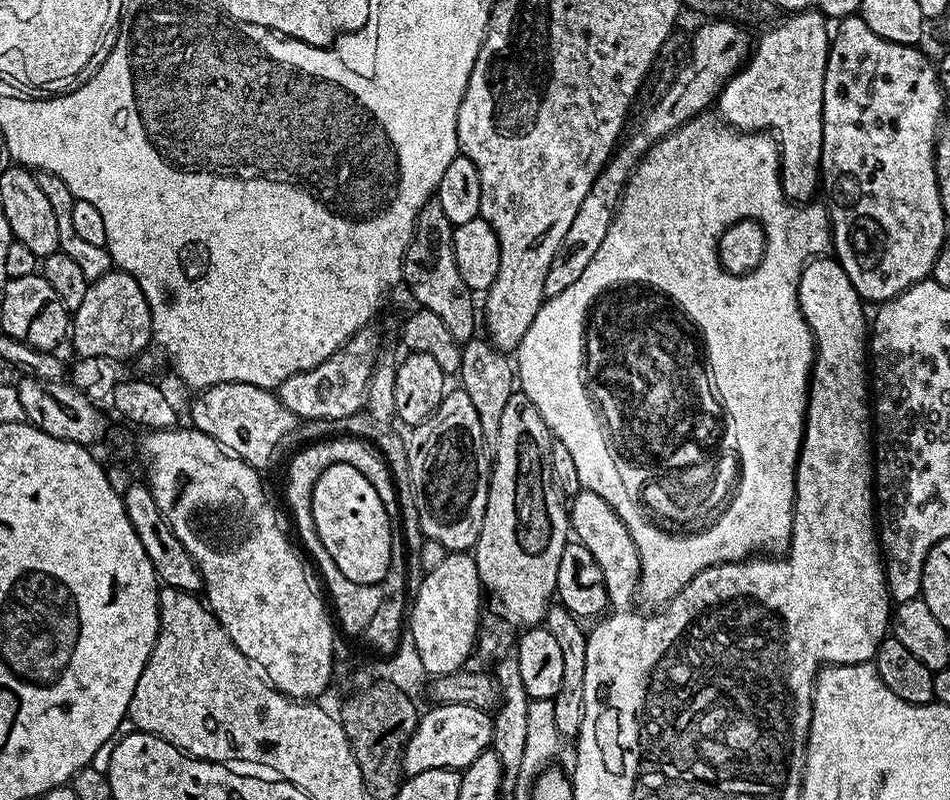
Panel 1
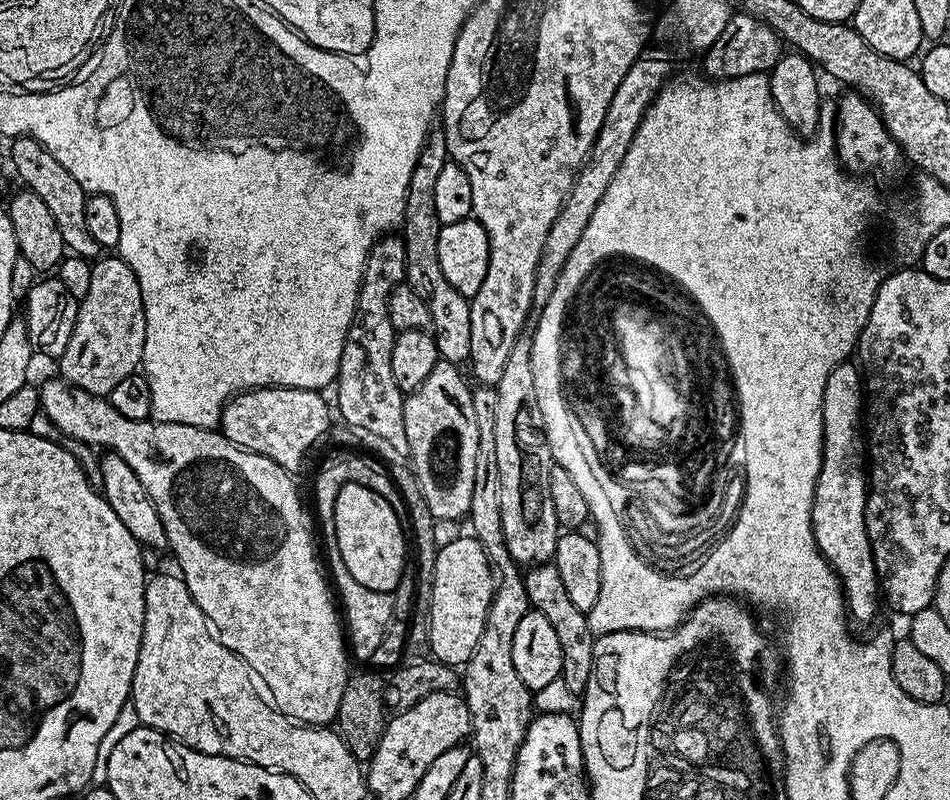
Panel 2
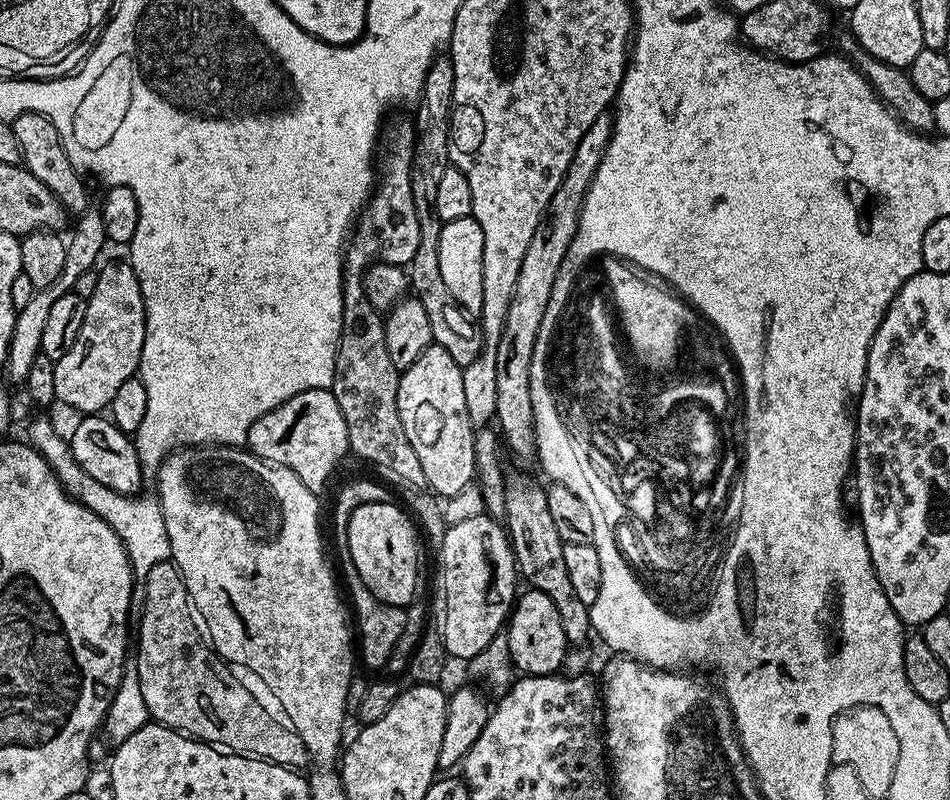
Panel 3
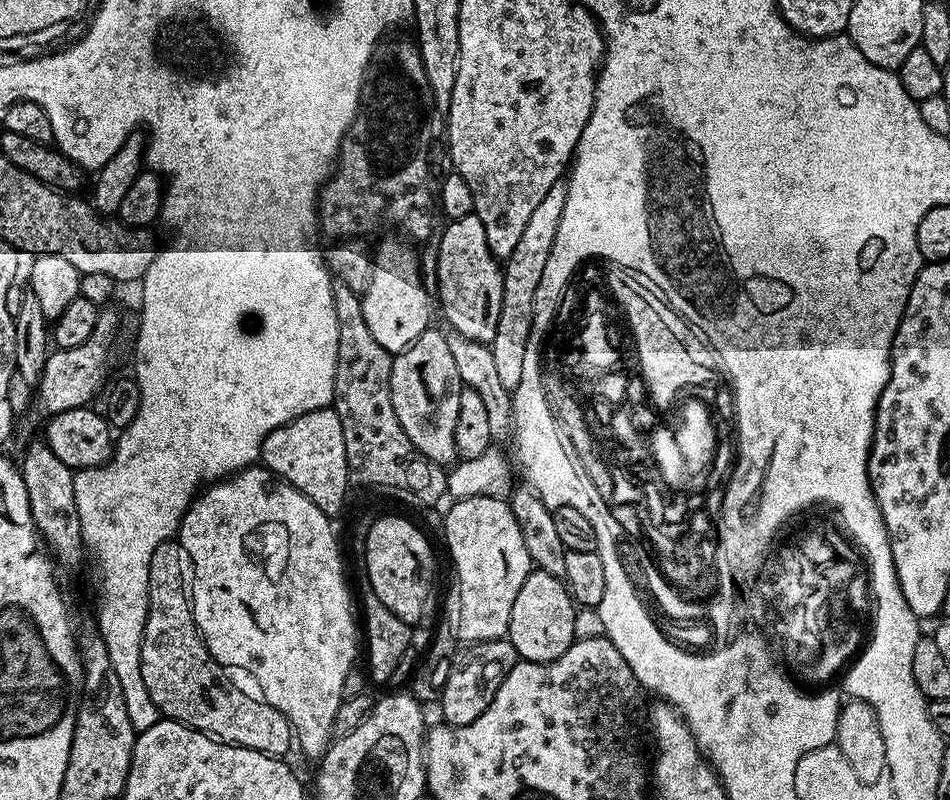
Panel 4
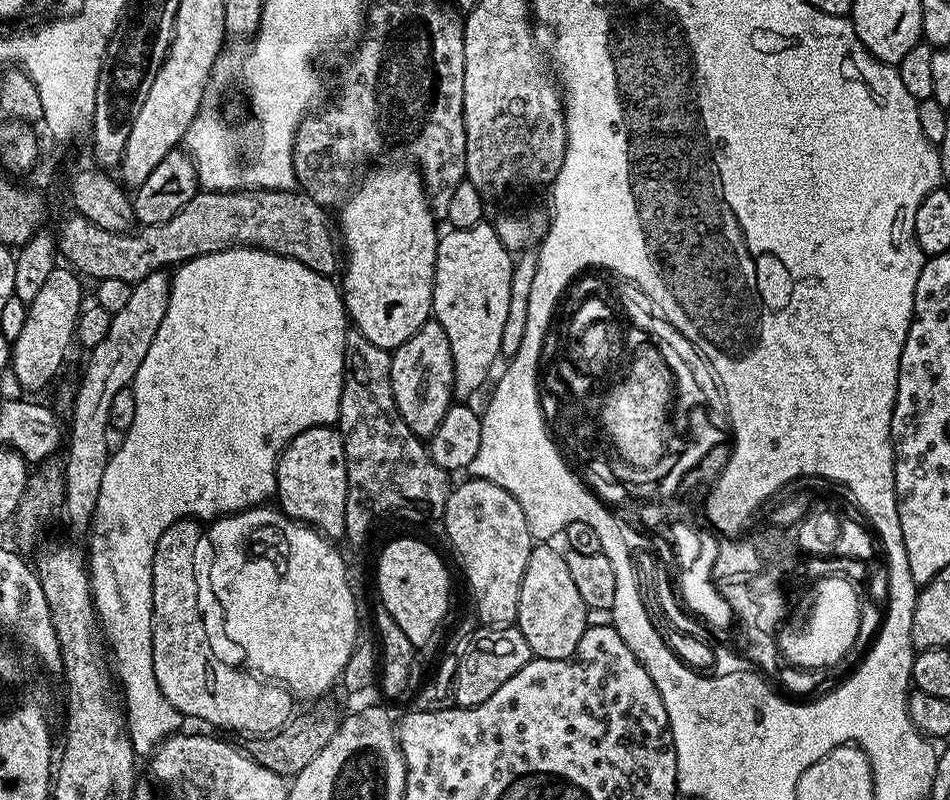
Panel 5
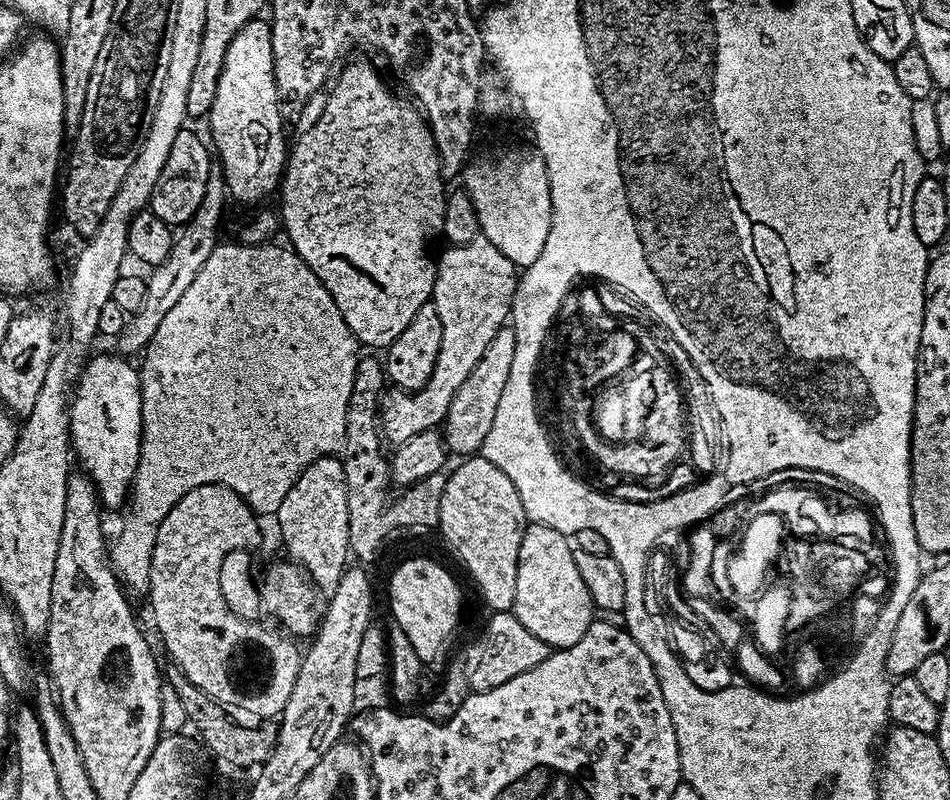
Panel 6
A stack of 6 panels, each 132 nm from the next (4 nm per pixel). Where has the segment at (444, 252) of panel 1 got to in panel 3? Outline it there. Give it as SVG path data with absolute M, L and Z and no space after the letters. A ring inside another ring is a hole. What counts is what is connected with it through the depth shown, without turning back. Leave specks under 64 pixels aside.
M448 54L437 55L432 61L430 70L424 79L424 85L415 105L414 123L416 125L416 145L413 146L412 173L410 174L410 190L414 194L414 210L418 210L418 250L414 253L412 263L407 265L408 283L411 295L422 302L422 310L426 310L426 318L430 318L430 330L434 343L442 346L460 368L470 366L474 358L478 358L481 337L478 328L470 321L469 313L454 302L454 294L450 294L446 281L442 278L442 270L438 266L438 242L442 222L434 208L436 191L442 179L442 173L450 167L448 159L448 121L452 118L452 99L454 98L454 66Z

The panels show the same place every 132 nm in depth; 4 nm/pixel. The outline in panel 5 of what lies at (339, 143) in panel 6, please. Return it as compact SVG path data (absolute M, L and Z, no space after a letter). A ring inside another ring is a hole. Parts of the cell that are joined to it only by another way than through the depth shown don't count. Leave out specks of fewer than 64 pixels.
M415 167L408 168L376 168L373 172L365 171L362 179L355 185L354 191L339 205L340 224L338 220L338 236L342 241L342 295L344 297L344 310L348 319L354 325L355 331L362 333L374 346L394 350L410 338L432 316L432 291L434 290L434 274L436 273L436 255L440 236L436 232L437 217L432 215L432 208L428 204L428 196L424 193L424 179L420 177Z

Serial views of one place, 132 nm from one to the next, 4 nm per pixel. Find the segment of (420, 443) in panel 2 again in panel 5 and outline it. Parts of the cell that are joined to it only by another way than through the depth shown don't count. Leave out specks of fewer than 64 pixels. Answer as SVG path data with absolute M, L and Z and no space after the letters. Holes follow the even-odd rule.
M429 318L402 342L402 346L394 349L391 357L390 382L396 408L414 435L430 438L454 403L454 358L450 354L450 338L446 338L446 330L442 330L435 318Z

